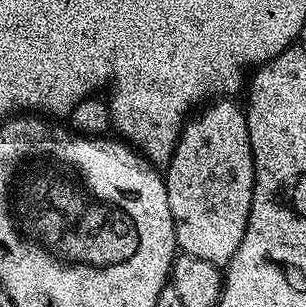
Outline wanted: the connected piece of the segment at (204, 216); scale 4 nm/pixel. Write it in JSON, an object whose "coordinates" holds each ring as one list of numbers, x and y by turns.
{"coordinates":[[224,96,209,101,185,121,164,174,177,247,185,254,210,260,210,264,221,268,227,267,234,252,238,252,238,244,242,244,254,184,248,115,241,103,239,106,232,100]]}

